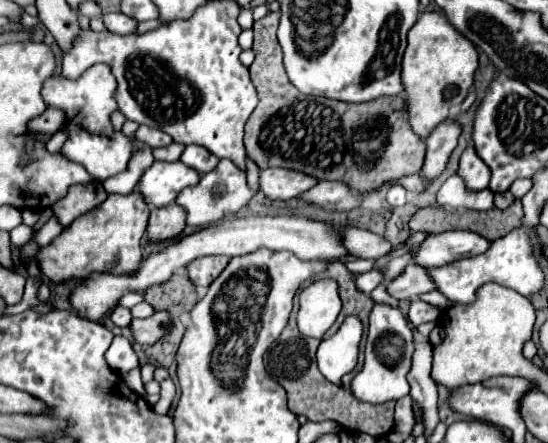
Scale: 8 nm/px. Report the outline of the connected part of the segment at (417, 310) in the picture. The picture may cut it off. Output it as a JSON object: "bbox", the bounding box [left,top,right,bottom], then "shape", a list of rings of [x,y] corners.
{"bbox":[408,301,440,327],"shape":[[[412,301],[410,303],[410,309],[408,309],[408,321],[418,327],[420,323],[426,323],[426,321],[438,321],[440,319],[440,311],[424,301]]]}

